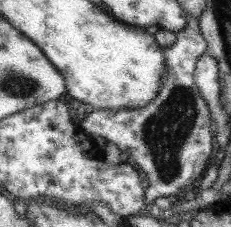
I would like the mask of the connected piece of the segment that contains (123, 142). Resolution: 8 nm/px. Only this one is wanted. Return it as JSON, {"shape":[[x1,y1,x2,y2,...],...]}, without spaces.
{"shape":[[189,16,188,24,176,32,176,37,172,46,163,47,166,68,162,72,159,91,150,103,131,111,94,109,79,123,87,134,104,137,116,145,120,152,132,157,134,163,146,173,149,187,145,190,144,210,158,197,176,195,182,187,205,174,215,137,208,105,194,84,198,57,208,53,198,18]]}

